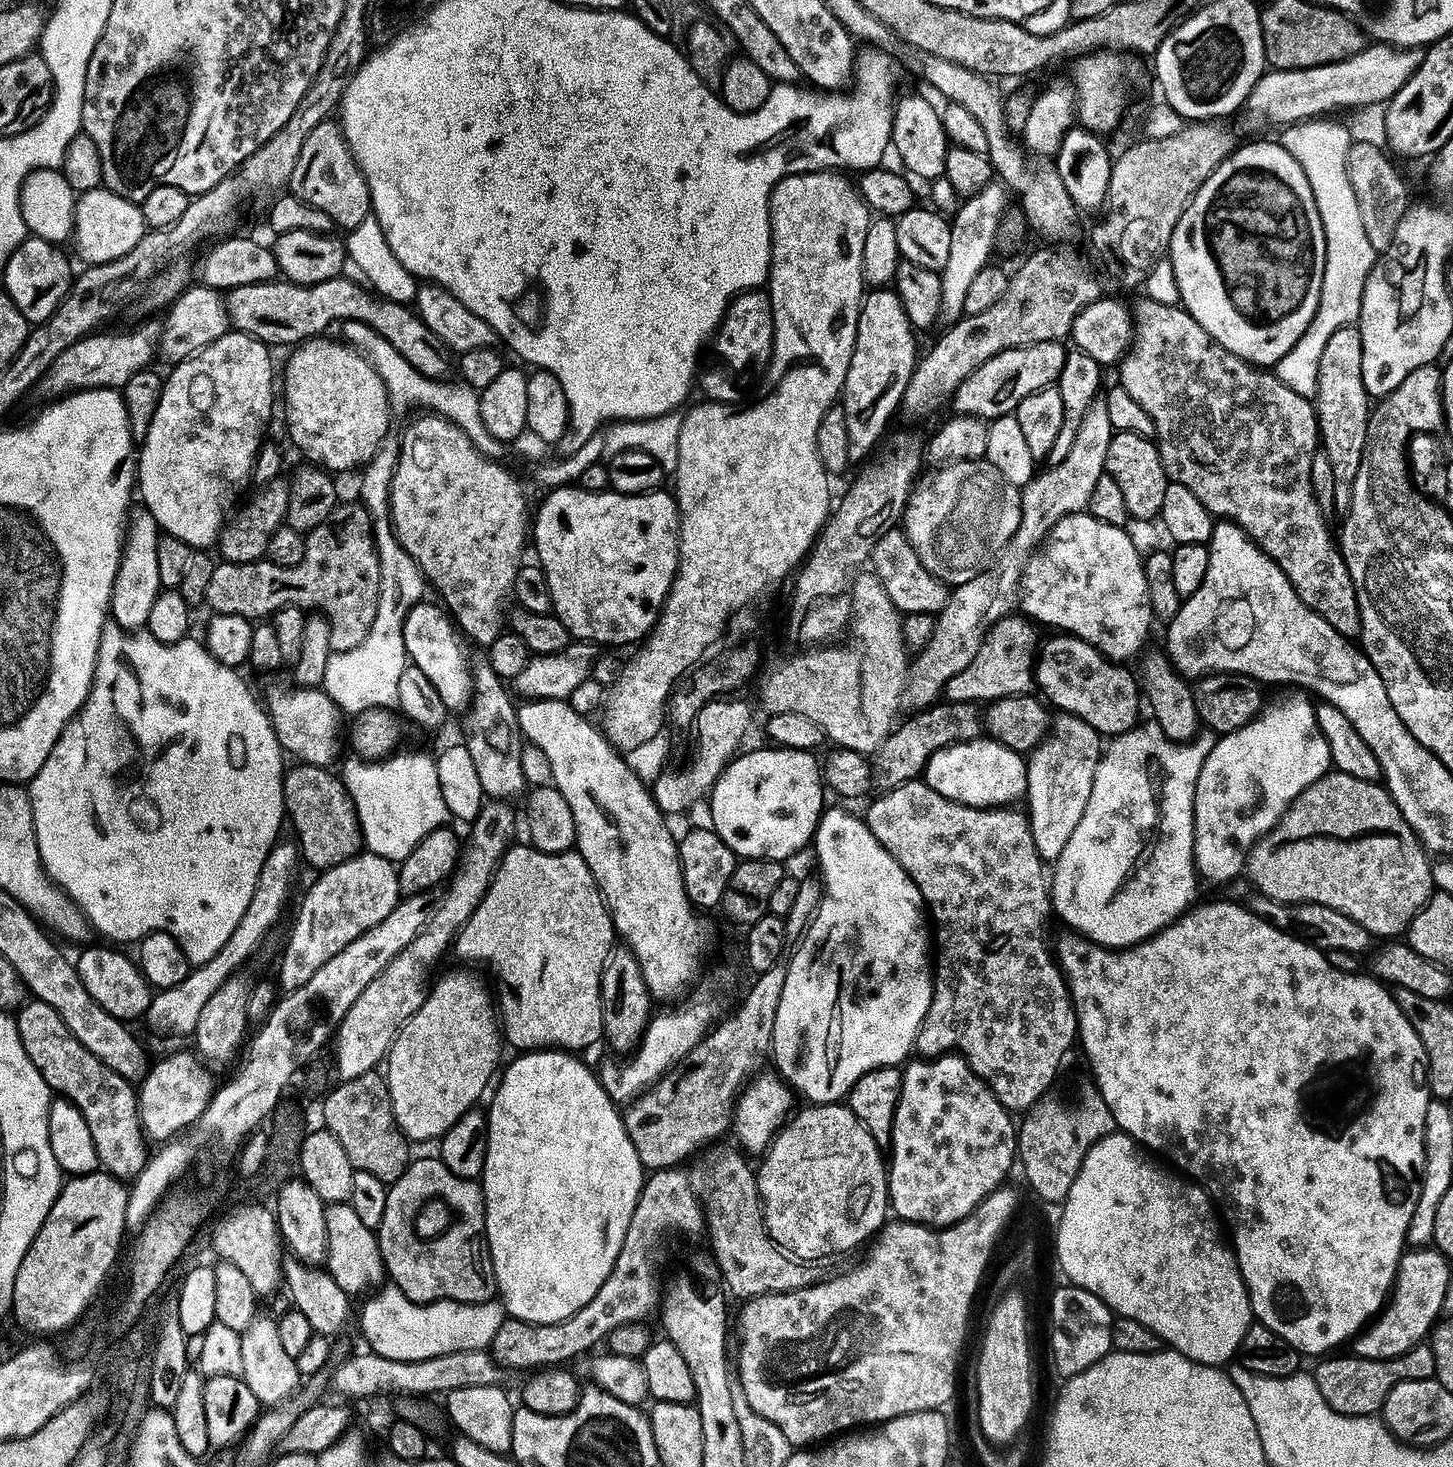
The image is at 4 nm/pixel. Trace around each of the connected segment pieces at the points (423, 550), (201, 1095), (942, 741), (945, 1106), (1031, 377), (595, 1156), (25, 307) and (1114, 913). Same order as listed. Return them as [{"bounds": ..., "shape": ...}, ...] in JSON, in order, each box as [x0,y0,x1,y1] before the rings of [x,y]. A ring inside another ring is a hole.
[{"bounds":[392,414,530,646],"shape":[[[420,414],[408,428],[408,433],[402,436],[402,443],[396,462],[396,470],[392,474],[392,525],[395,528],[395,539],[420,565],[421,571],[430,581],[431,587],[440,591],[443,607],[450,613],[451,619],[458,625],[459,631],[465,637],[469,636],[478,644],[491,646],[502,635],[500,623],[504,620],[504,599],[513,595],[516,577],[522,567],[520,559],[524,556],[524,547],[530,544],[530,516],[528,520],[528,496],[524,493],[524,484],[503,463],[490,460],[470,442],[470,438],[459,426],[451,424],[442,416],[435,414]]]},{"bounds":[138,1055,214,1146],"shape":[[[195,1055],[170,1058],[161,1064],[153,1063],[138,1088],[140,1123],[144,1125],[145,1137],[153,1145],[163,1146],[175,1141],[183,1128],[199,1125],[202,1114],[214,1095],[214,1083],[200,1069],[201,1061]]]},{"bounds":[886,702,986,785],"shape":[[[937,702],[930,708],[917,711],[913,720],[906,721],[904,725],[901,723],[895,729],[894,741],[888,746],[890,753],[886,756],[886,770],[896,778],[895,783],[902,785],[919,781],[932,755],[956,744],[979,739],[985,731],[986,724],[982,719],[982,712],[975,707],[979,708],[972,702]]]},{"bounds":[886,1054,1017,1225],"shape":[[[959,1054],[913,1059],[902,1073],[902,1094],[894,1114],[886,1196],[892,1199],[892,1208],[901,1221],[923,1225],[928,1220],[955,1220],[958,1223],[987,1196],[998,1191],[1005,1183],[1004,1176],[1011,1174],[1012,1167],[1017,1167],[1017,1121]],[[904,1148],[932,1148],[928,1156],[941,1156],[940,1172],[928,1172],[928,1168],[936,1168],[936,1164],[932,1164],[932,1160],[924,1164],[924,1152],[912,1152],[912,1164],[908,1164],[908,1160],[904,1160]]]},{"bounds":[954,343,1066,422],"shape":[[[1063,343],[1039,344],[1033,348],[1015,348],[1006,350],[981,368],[976,369],[954,393],[955,410],[966,416],[980,417],[986,422],[1000,420],[1003,416],[1015,413],[1019,406],[1030,394],[1041,392],[1043,388],[1053,387],[1059,381],[1056,374],[1056,357],[1066,354]]]},{"bounds":[482,1050,646,1324],"shape":[[[537,1050],[537,1051],[534,1051],[534,1052],[526,1052],[526,1053],[523,1053],[523,1054],[520,1054],[520,1055],[517,1055],[517,1057],[518,1057],[518,1058],[517,1058],[517,1060],[516,1060],[516,1061],[514,1061],[514,1062],[513,1062],[513,1064],[512,1064],[512,1065],[510,1065],[510,1066],[509,1066],[509,1068],[508,1068],[508,1069],[506,1069],[506,1070],[505,1070],[505,1072],[504,1072],[504,1077],[502,1077],[502,1076],[503,1076],[503,1072],[502,1072],[502,1075],[501,1075],[501,1076],[500,1076],[500,1077],[499,1077],[499,1080],[500,1080],[500,1079],[501,1079],[501,1080],[500,1080],[500,1085],[498,1085],[498,1086],[497,1086],[497,1088],[496,1088],[496,1093],[494,1093],[494,1094],[493,1094],[493,1096],[492,1096],[492,1105],[490,1105],[490,1106],[489,1106],[489,1108],[486,1108],[486,1147],[485,1147],[485,1148],[484,1148],[484,1149],[483,1149],[483,1152],[482,1152],[482,1161],[483,1161],[483,1160],[484,1160],[484,1164],[483,1164],[483,1163],[482,1163],[482,1187],[483,1187],[483,1189],[484,1189],[484,1201],[485,1201],[485,1202],[486,1202],[486,1234],[487,1234],[487,1235],[488,1235],[488,1252],[489,1252],[489,1253],[490,1253],[490,1255],[492,1255],[492,1261],[493,1261],[493,1262],[494,1262],[494,1274],[495,1274],[495,1275],[496,1275],[496,1286],[497,1286],[497,1289],[498,1289],[498,1296],[499,1296],[499,1299],[500,1299],[500,1300],[501,1300],[501,1301],[502,1301],[502,1303],[503,1303],[503,1305],[504,1305],[504,1307],[505,1307],[505,1308],[506,1308],[506,1309],[507,1309],[507,1315],[508,1315],[508,1316],[509,1316],[509,1317],[511,1317],[511,1319],[514,1319],[514,1320],[521,1320],[521,1321],[522,1321],[522,1322],[530,1322],[530,1323],[531,1323],[531,1324],[557,1324],[557,1323],[558,1323],[558,1322],[562,1322],[562,1321],[563,1321],[563,1320],[565,1320],[565,1319],[566,1319],[566,1318],[570,1318],[570,1317],[571,1317],[571,1316],[573,1316],[573,1315],[574,1315],[574,1314],[578,1314],[578,1310],[582,1310],[582,1309],[583,1309],[583,1308],[585,1308],[585,1306],[586,1306],[586,1305],[588,1305],[588,1304],[589,1304],[589,1302],[590,1302],[590,1301],[591,1301],[591,1300],[592,1300],[592,1299],[593,1299],[593,1298],[594,1298],[594,1294],[598,1294],[598,1290],[602,1290],[602,1286],[603,1286],[603,1285],[604,1285],[604,1283],[605,1283],[605,1282],[607,1282],[607,1280],[608,1280],[608,1279],[609,1279],[609,1278],[610,1278],[610,1274],[611,1274],[611,1273],[612,1273],[612,1271],[613,1271],[613,1270],[614,1270],[614,1262],[618,1262],[618,1254],[622,1254],[622,1246],[623,1246],[623,1245],[624,1245],[624,1243],[625,1243],[625,1242],[626,1242],[626,1234],[627,1234],[627,1233],[628,1233],[628,1231],[629,1231],[629,1230],[630,1230],[630,1222],[631,1222],[631,1221],[632,1221],[632,1219],[633,1219],[633,1218],[634,1218],[634,1210],[635,1210],[635,1209],[636,1209],[636,1207],[637,1207],[637,1206],[638,1206],[638,1202],[639,1202],[639,1201],[640,1201],[640,1195],[641,1195],[641,1194],[642,1194],[642,1190],[643,1190],[643,1189],[644,1189],[644,1182],[645,1182],[645,1179],[646,1179],[646,1169],[645,1169],[645,1167],[644,1167],[644,1163],[642,1163],[642,1162],[641,1162],[641,1160],[640,1160],[640,1159],[639,1159],[639,1158],[638,1158],[638,1150],[634,1150],[634,1142],[630,1142],[630,1134],[629,1134],[629,1133],[628,1133],[628,1131],[627,1131],[627,1130],[626,1130],[626,1126],[625,1126],[625,1125],[624,1125],[624,1118],[623,1118],[623,1115],[622,1115],[622,1112],[621,1112],[621,1109],[620,1109],[620,1108],[619,1108],[619,1107],[617,1107],[617,1105],[615,1105],[615,1104],[613,1104],[613,1102],[612,1102],[612,1099],[611,1099],[611,1098],[609,1098],[609,1096],[608,1096],[608,1095],[607,1095],[607,1094],[606,1094],[606,1090],[605,1090],[605,1089],[604,1089],[604,1087],[603,1087],[603,1086],[601,1086],[601,1085],[600,1085],[600,1078],[599,1078],[599,1075],[597,1075],[597,1073],[596,1073],[596,1072],[595,1072],[595,1071],[593,1071],[593,1072],[591,1072],[591,1070],[590,1070],[590,1069],[588,1069],[588,1068],[587,1068],[587,1066],[586,1066],[586,1065],[584,1065],[584,1064],[583,1064],[583,1062],[582,1062],[582,1061],[580,1061],[580,1060],[583,1060],[583,1059],[580,1059],[580,1058],[577,1058],[577,1057],[576,1057],[576,1056],[575,1056],[575,1055],[572,1055],[572,1054],[569,1054],[569,1053],[567,1053],[567,1052],[562,1052],[562,1051],[559,1051],[559,1050]]]},{"bounds":[3,238,74,326],"shape":[[[29,238],[21,248],[12,253],[8,263],[3,265],[3,291],[33,326],[39,326],[54,318],[54,314],[72,293],[74,271],[72,272],[71,262],[60,251],[61,249],[49,240]]]},{"bounds":[1051,722,1209,950],"shape":[[[1140,722],[1136,726],[1125,732],[1121,736],[1115,737],[1107,745],[1106,751],[1100,757],[1100,765],[1094,777],[1094,786],[1090,794],[1089,805],[1086,806],[1082,820],[1078,823],[1078,828],[1074,831],[1074,836],[1070,842],[1066,843],[1066,850],[1063,850],[1060,860],[1055,862],[1055,878],[1051,881],[1051,901],[1055,915],[1060,915],[1068,923],[1067,927],[1073,932],[1080,933],[1085,940],[1093,945],[1102,948],[1119,950],[1122,948],[1133,948],[1136,944],[1141,944],[1143,940],[1148,940],[1152,936],[1157,936],[1163,928],[1169,924],[1175,924],[1185,912],[1193,907],[1192,899],[1196,896],[1196,880],[1198,881],[1198,869],[1196,867],[1196,787],[1198,786],[1199,775],[1202,774],[1203,764],[1207,760],[1209,749],[1199,748],[1199,743],[1189,742],[1187,744],[1176,744],[1155,722]],[[1156,842],[1156,850],[1150,856],[1150,844]]]}]

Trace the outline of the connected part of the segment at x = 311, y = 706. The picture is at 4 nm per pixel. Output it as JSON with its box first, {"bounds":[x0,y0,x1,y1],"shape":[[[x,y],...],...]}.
{"bounds":[268,688,344,769],"shape":[[[296,688],[268,704],[280,747],[299,763],[315,768],[331,769],[342,752],[342,720],[344,714],[323,689]]]}

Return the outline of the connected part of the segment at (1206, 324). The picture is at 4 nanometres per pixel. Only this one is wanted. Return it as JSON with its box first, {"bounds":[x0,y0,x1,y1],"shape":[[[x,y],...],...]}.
{"bounds":[1170,142,1326,370],"shape":[[[1280,142],[1274,144],[1252,144],[1228,157],[1220,167],[1212,173],[1212,176],[1200,187],[1195,198],[1188,206],[1187,214],[1178,222],[1178,230],[1172,239],[1170,259],[1174,266],[1174,278],[1178,278],[1178,290],[1180,291],[1180,304],[1184,311],[1191,314],[1194,322],[1214,338],[1230,354],[1242,358],[1246,363],[1259,366],[1264,370],[1275,369],[1294,346],[1306,334],[1306,330],[1314,322],[1318,314],[1318,306],[1322,298],[1322,278],[1326,274],[1326,230],[1322,226],[1318,206],[1315,204],[1314,190],[1303,172],[1302,166],[1291,156]]]}

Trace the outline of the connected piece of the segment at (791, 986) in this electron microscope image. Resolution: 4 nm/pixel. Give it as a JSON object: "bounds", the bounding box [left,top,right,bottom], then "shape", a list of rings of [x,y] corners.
{"bounds":[770,807,934,1105],"shape":[[[829,807],[820,817],[820,825],[814,841],[815,848],[816,856],[820,859],[820,868],[824,871],[824,901],[821,902],[812,925],[805,930],[804,937],[801,938],[800,945],[792,956],[792,961],[790,961],[791,956],[787,961],[786,984],[782,986],[782,1000],[778,1006],[778,1018],[774,1022],[770,1052],[771,1056],[773,1055],[773,1062],[776,1063],[775,1071],[793,1093],[801,1097],[804,1095],[808,1099],[805,1101],[813,1105],[838,1104],[845,1099],[844,1095],[847,1097],[859,1085],[860,1079],[866,1074],[879,1068],[895,1068],[903,1065],[913,1055],[920,1027],[930,1010],[932,1001],[934,956],[930,951],[930,928],[926,923],[926,905],[918,886],[912,881],[910,874],[906,874],[906,870],[902,870],[902,866],[898,866],[895,858],[880,845],[878,838],[874,838],[874,834],[861,817],[859,820],[858,817],[851,816],[844,808]]]}

